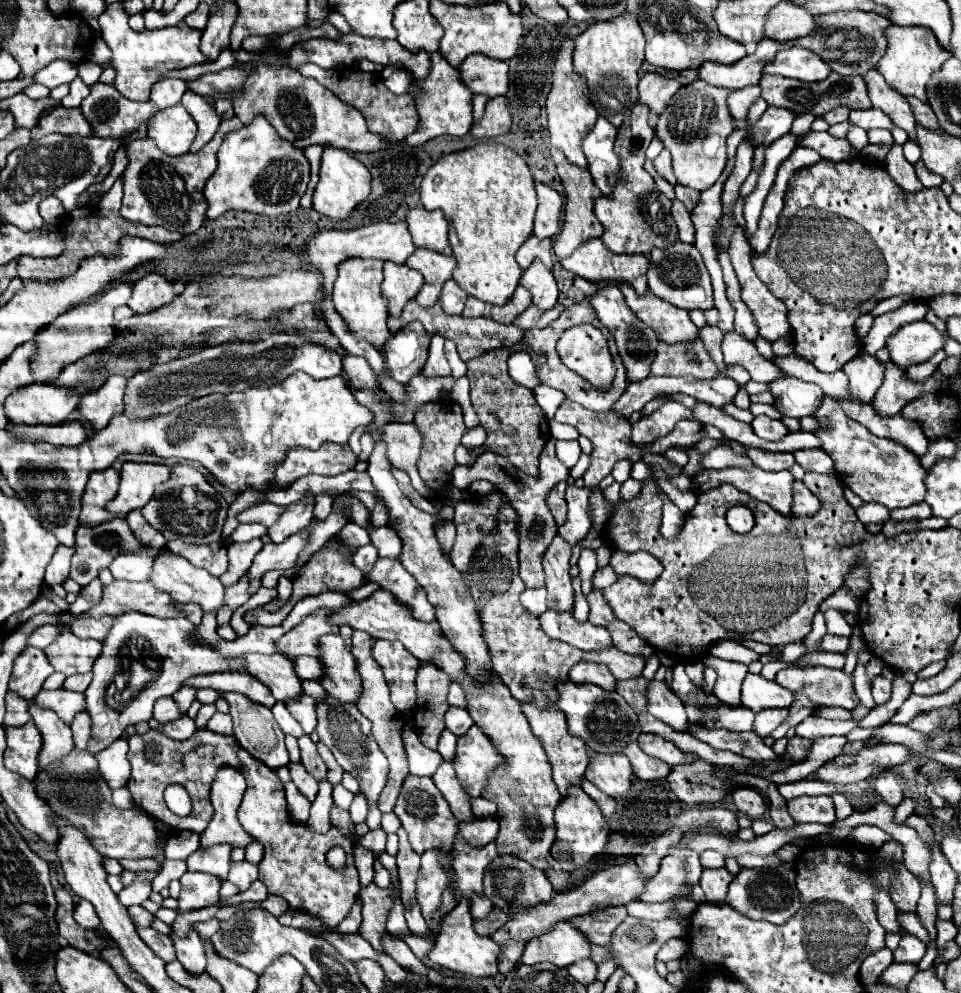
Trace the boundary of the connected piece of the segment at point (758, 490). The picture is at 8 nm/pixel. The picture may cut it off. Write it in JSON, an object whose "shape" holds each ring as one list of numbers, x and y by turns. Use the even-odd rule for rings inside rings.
{"shape":[[750,465,750,467,728,467,728,469,708,469,708,471,702,471,690,485,690,491,696,493,696,489,700,493,704,491,710,491,714,487,720,487,720,485,732,485,736,487,738,491,744,491,748,495,752,495,754,499,762,501,762,503,768,503,770,507,774,507,776,511,780,511,782,515,792,515,790,511,790,505,792,505,792,483,794,483,794,477,790,471,764,471,760,469,758,465]]}

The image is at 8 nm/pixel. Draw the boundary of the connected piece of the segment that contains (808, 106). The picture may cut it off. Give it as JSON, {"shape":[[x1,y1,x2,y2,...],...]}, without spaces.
{"shape":[[834,71,820,83,804,83,804,81,780,77,780,75,764,75,762,81,760,81,760,89,762,89,762,97,766,99,768,105,784,107,784,109,790,109,792,113,824,115,824,113,828,113,828,111,832,111,834,107,840,107,840,105,846,105,848,109,868,109,868,107,872,107,872,103,868,99,868,91,864,87,864,81,860,77,856,77,856,75,842,77,842,75,836,75]]}

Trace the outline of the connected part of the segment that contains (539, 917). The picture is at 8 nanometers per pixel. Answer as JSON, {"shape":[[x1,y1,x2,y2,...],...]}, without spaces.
{"shape":[[628,861,626,865,614,865,614,867,594,873,584,885,580,885,574,891,568,891,564,895,554,895,548,903,538,903,534,907,522,907,492,935,492,939,500,945,498,971,508,973,508,971,516,969,520,965,520,955,522,955,528,939,542,935,544,931,550,931,554,923,568,921,576,915,584,915,586,911,596,911,596,909,604,909,610,905,626,905,626,903,638,899,644,883,646,883,646,879,640,877,638,865,634,861]]}

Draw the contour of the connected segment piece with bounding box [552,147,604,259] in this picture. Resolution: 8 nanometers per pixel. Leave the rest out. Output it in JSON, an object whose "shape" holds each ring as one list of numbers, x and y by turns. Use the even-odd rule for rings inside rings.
{"shape":[[556,147,552,149,552,159,554,159,556,167,558,167,558,175,560,175,560,179,562,179,564,191,566,191,564,221,562,221,560,233,558,233,556,239,554,239,554,251,556,251,556,257,562,259,562,257,568,257,580,243,586,243,588,239,600,237,602,231,604,231,604,227,600,225,600,221,598,221,596,215,594,215,594,201,600,197,600,191,596,191,596,185,592,183,590,171,578,167,578,165,572,165,572,163,570,163]]}

